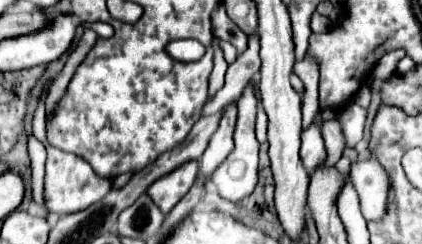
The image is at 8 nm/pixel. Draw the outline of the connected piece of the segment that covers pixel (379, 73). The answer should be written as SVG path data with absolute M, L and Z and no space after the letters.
M396 49L385 54L377 63L373 70L373 76L376 79L386 80L396 72L395 68L398 62L406 56L404 49Z

